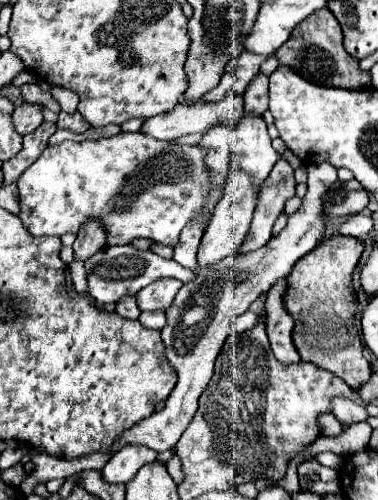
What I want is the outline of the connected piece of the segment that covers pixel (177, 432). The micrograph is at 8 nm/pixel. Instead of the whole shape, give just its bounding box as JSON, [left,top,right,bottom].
[111,163,337,453]

